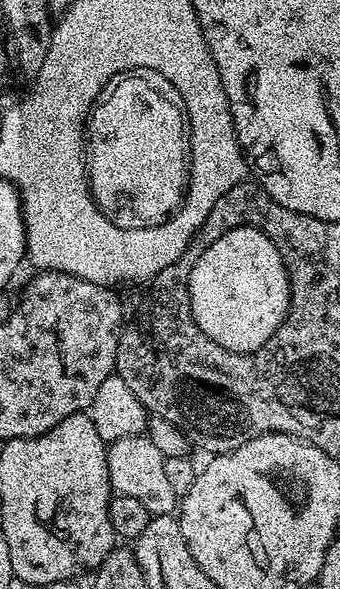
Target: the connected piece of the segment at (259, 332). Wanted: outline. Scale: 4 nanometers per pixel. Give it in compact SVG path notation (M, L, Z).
M242 223L240 231L226 235L214 247L200 247L196 259L202 261L192 275L192 293L188 285L182 299L176 297L176 291L164 291L164 303L184 309L184 313L176 313L182 327L188 329L190 323L190 329L194 327L200 335L220 341L230 349L254 349L274 331L284 305L288 311L290 279L284 279L278 249L272 249L262 231L268 229L256 223Z

